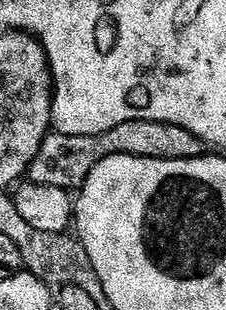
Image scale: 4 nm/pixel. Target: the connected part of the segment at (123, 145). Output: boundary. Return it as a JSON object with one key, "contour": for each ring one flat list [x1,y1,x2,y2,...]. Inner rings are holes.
{"contour":[[154,120,122,122,120,126,115,126,103,134,63,134,53,130,43,138,39,152,35,154,29,167,27,180,28,183,39,186,79,190,85,185,89,171,99,162,103,162,103,158,127,154,156,160,190,160,196,156,204,156,206,152,207,145,195,134,191,134,191,130]]}

